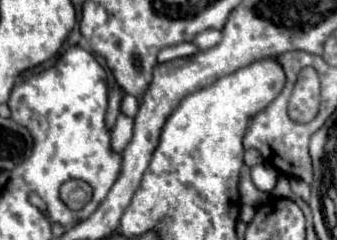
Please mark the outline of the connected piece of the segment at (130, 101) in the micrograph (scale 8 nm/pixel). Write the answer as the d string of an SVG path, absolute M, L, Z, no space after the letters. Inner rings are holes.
M122 93L122 101L120 101L120 111L126 115L126 117L134 117L136 113L136 107L138 107L138 99L134 95L128 95L128 93Z

